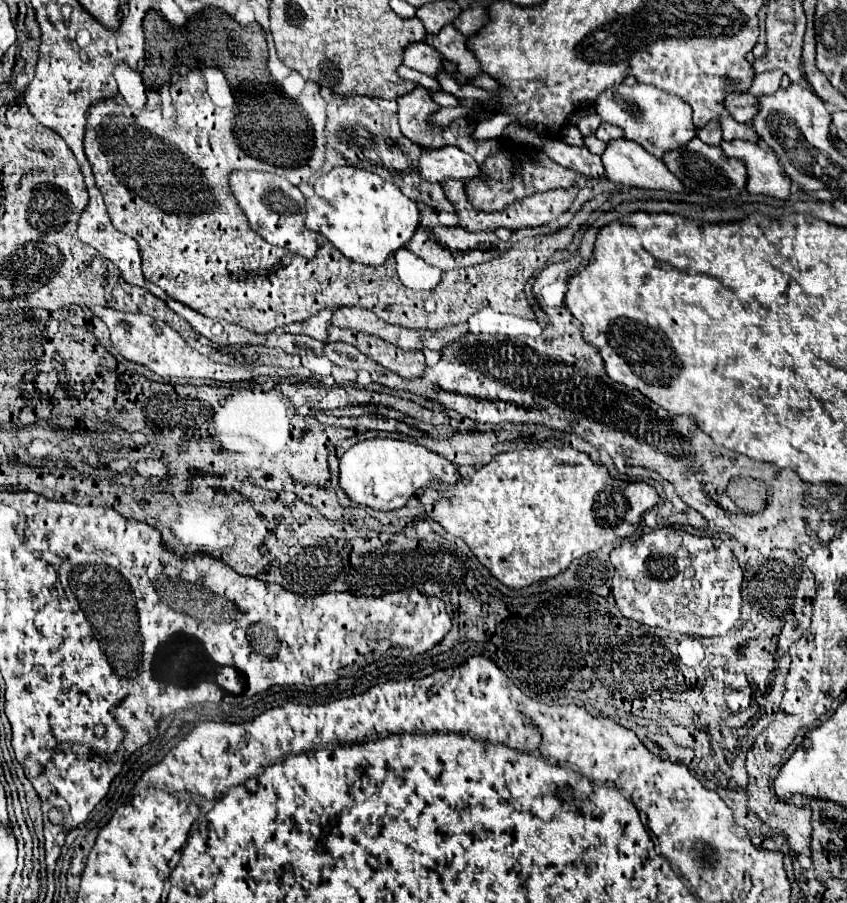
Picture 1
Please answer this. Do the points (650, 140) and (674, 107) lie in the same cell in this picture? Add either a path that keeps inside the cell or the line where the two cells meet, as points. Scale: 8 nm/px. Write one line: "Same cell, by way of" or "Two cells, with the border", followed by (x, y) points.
Same cell, by way of (655, 122)

